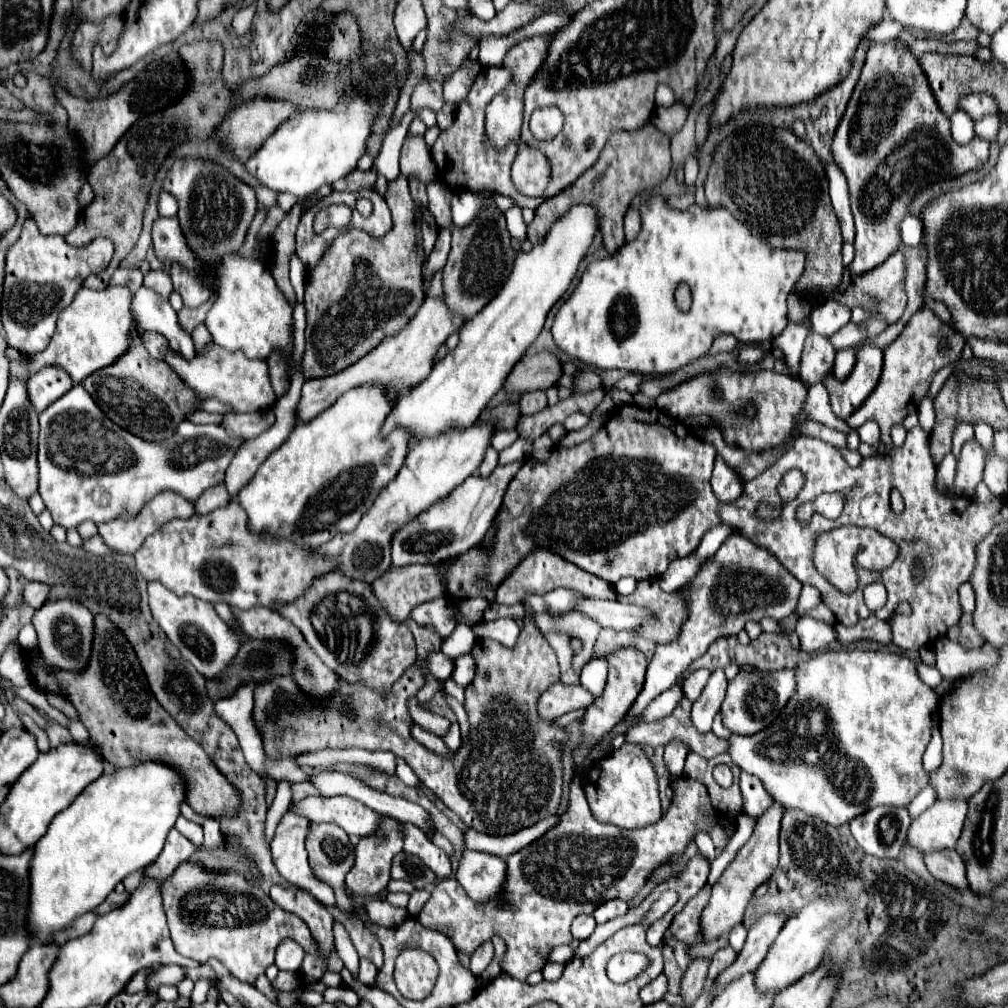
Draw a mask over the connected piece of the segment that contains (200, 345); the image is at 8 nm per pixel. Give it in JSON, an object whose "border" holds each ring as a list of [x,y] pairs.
{"border":[[[200,325],[200,327],[192,333],[192,339],[197,353],[204,351],[204,349],[206,349],[206,345],[208,345],[208,343],[212,343],[210,333],[208,333],[208,329],[206,329],[204,325]]]}

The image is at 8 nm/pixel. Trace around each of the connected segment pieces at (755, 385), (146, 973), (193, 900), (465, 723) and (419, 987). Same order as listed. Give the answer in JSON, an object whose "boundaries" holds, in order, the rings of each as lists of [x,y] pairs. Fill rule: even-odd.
{"boundaries":[[[[720,371],[716,375],[710,373],[694,377],[692,381],[666,391],[662,397],[656,399],[656,405],[674,419],[706,413],[718,421],[718,427],[726,435],[728,443],[738,443],[740,447],[746,447],[746,451],[762,451],[766,447],[776,447],[786,439],[786,435],[794,427],[794,417],[802,409],[804,401],[806,387],[796,377],[786,377],[772,371],[760,371],[754,375],[730,375],[730,371]],[[746,403],[754,403],[756,407],[754,421],[748,421],[742,415],[742,407]]],[[[142,969],[142,971],[138,971],[138,975],[128,983],[128,987],[126,987],[126,991],[130,991],[130,993],[136,993],[136,991],[142,991],[142,989],[146,989],[146,983],[148,983],[148,977],[150,977],[150,973],[152,973],[152,969]]],[[[184,863],[162,883],[162,897],[174,949],[182,957],[200,963],[214,957],[222,961],[236,979],[250,985],[266,967],[274,964],[276,947],[284,939],[292,937],[306,951],[314,951],[316,947],[308,925],[300,917],[278,907],[252,879],[232,869],[210,871],[200,863]]],[[[443,691],[446,701],[457,716],[458,724],[460,726],[462,738],[466,738],[469,731],[469,721],[464,706],[457,702],[453,697]]],[[[404,949],[396,959],[396,985],[410,1000],[422,1000],[434,987],[438,965],[422,949]]]]}

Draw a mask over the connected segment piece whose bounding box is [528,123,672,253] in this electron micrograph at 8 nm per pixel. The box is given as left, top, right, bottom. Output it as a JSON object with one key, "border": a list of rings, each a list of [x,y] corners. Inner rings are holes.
{"border":[[[648,123],[646,127],[642,127],[638,131],[612,133],[608,137],[606,147],[602,149],[602,155],[598,157],[596,165],[590,167],[590,171],[582,173],[576,179],[576,183],[570,189],[566,189],[564,193],[550,197],[538,205],[538,209],[534,211],[534,221],[528,225],[528,241],[532,245],[540,243],[548,235],[548,231],[552,229],[556,219],[566,215],[572,205],[590,203],[592,207],[598,209],[598,231],[602,233],[604,247],[608,249],[608,253],[618,251],[618,247],[622,247],[622,243],[626,243],[622,219],[624,219],[624,213],[626,213],[630,201],[640,191],[652,189],[660,181],[664,181],[670,167],[672,167],[670,137],[664,135],[660,129],[656,129],[652,123]]]}

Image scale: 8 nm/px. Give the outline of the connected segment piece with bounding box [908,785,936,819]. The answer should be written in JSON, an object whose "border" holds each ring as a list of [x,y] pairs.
{"border":[[[926,785],[920,793],[918,793],[918,797],[908,805],[908,811],[910,811],[910,817],[912,819],[916,819],[918,815],[922,815],[932,803],[936,801],[936,791],[934,791],[934,787],[932,785]]]}

